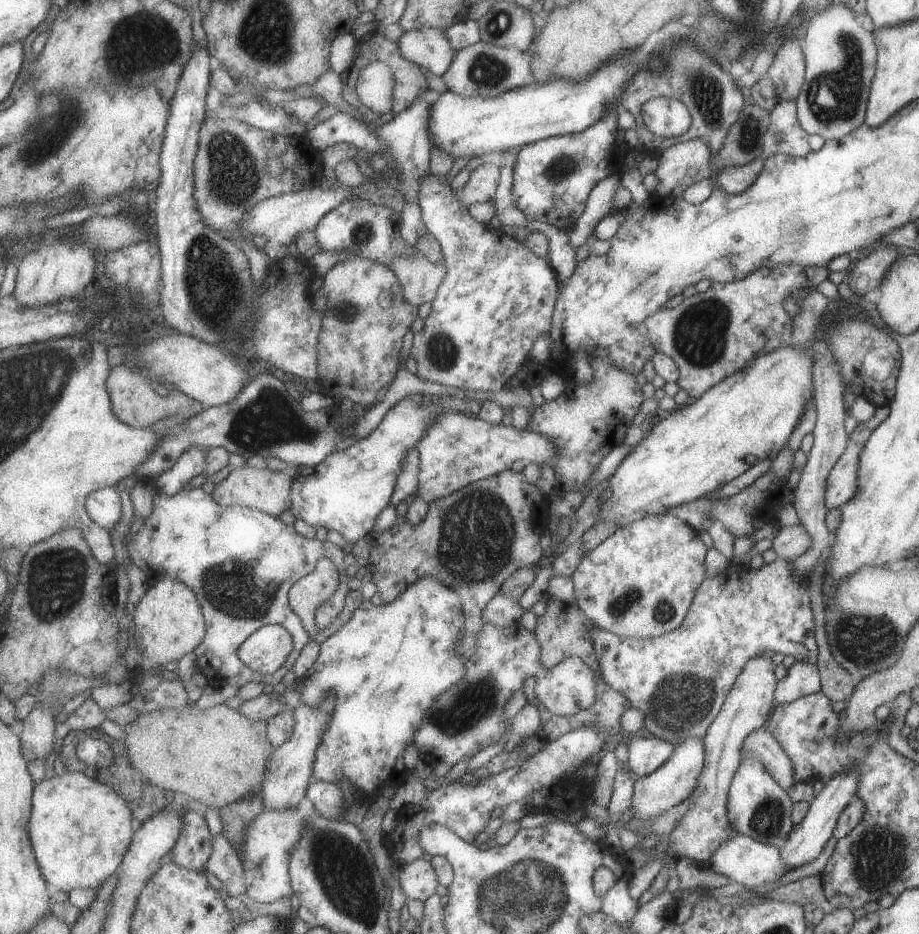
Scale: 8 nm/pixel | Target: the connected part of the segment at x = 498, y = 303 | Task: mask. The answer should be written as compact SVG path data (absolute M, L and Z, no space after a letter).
M431 173L431 176L427 176L427 178L421 182L419 198L421 198L419 203L423 209L425 226L427 226L431 234L441 243L447 272L443 284L439 286L437 298L435 298L432 303L431 312L425 319L423 329L416 332L413 337L413 345L409 353L417 362L418 375L431 383L453 386L466 392L469 392L469 390L477 390L477 393L481 392L481 390L485 392L495 392L495 390L508 388L508 383L511 378L517 374L518 369L521 368L521 364L525 362L525 358L532 354L535 340L537 340L541 334L550 336L551 328L553 328L553 314L555 314L555 306L557 305L559 292L561 292L561 278L554 267L551 266L551 263L547 259L536 255L525 242L519 241L517 238L513 238L513 236L509 236L509 234L498 228L475 220L470 213L470 207L465 206L465 204L459 200L459 197L451 185L447 185L445 182L439 182L437 175Z

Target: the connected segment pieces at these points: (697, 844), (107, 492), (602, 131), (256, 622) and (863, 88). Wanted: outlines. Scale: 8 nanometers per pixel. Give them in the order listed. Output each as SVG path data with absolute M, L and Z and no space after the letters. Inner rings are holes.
M765 654L765 656L747 660L747 664L743 666L731 685L715 720L711 721L702 738L703 770L697 777L693 792L688 796L691 808L675 824L675 828L668 832L668 848L675 854L676 859L689 858L695 864L708 864L711 854L714 854L723 842L736 836L727 818L727 794L731 779L740 763L743 740L749 732L765 726L774 705L774 688L777 682L773 675L774 667L771 657Z
M105 487L91 492L87 498L86 509L95 522L109 531L109 528L113 528L123 516L119 490L116 487Z
M617 101L607 108L607 112L603 114L602 118L599 118L599 121L577 134L554 136L523 146L513 167L511 192L513 202L524 213L527 220L539 220L539 222L547 222L547 224L553 224L566 231L573 230L574 224L579 222L579 217L586 209L586 200L591 188L613 172L620 173L621 168L625 165L623 129L617 126L615 114L617 114Z
M192 488L191 490L179 490L177 494L174 496L169 496L169 494L165 494L165 492L160 492L160 496L155 495L155 510L151 512L151 516L149 518L144 519L144 524L138 530L135 532L132 536L130 535L131 540L129 542L123 542L123 545L125 545L125 548L127 549L127 552L130 554L131 561L147 576L147 586L151 587L153 585L153 581L160 581L161 579L167 578L167 577L175 577L179 578L179 580L183 580L187 586L191 586L193 590L195 590L195 594L197 594L197 598L199 598L199 602L201 603L203 614L206 618L206 637L205 640L203 640L202 644L199 645L195 650L195 656L196 656L196 666L199 671L201 671L205 676L207 676L207 680L213 687L222 687L224 685L229 686L245 686L245 684L249 683L250 681L255 682L261 682L265 683L269 689L273 686L277 686L285 676L287 676L287 672L291 672L291 670L294 670L295 662L298 661L298 658L300 654L303 652L303 648L305 648L305 645L308 641L308 635L306 632L306 628L303 622L303 619L293 610L293 607L290 603L290 590L301 580L301 578L305 578L308 574L311 574L317 568L317 564L319 564L319 561L321 558L330 558L335 562L337 565L337 568L341 574L341 586L339 586L339 590L335 592L335 596L329 600L329 602L325 602L325 604L322 604L319 607L319 610L316 614L316 620L315 624L319 626L319 628L329 628L331 624L337 620L337 616L339 616L339 613L343 611L343 609L346 607L346 600L347 600L347 594L351 592L349 589L349 574L347 574L347 566L345 565L345 556L347 553L343 552L342 548L339 548L339 546L336 546L333 544L333 542L327 541L327 540L318 540L316 537L313 539L306 538L305 536L302 536L295 530L295 526L293 525L287 525L281 518L277 518L277 516L263 512L259 509L254 508L247 508L242 507L241 505L235 505L235 506L228 506L224 507L222 504L218 503L215 500L215 497L212 495L212 493L207 493L203 488ZM265 625L281 625L284 626L285 629L289 630L291 634L293 635L294 640L294 649L293 652L289 655L289 658L287 659L287 662L277 671L275 674L272 675L261 675L254 673L249 666L247 666L245 663L242 662L242 658L238 655L240 646L255 632L261 629Z
M833 4L811 16L806 30L801 34L805 72L801 90L794 100L796 116L801 128L809 134L818 134L823 139L838 140L859 128L864 123L870 84L876 66L876 46L873 33L866 31L855 14L845 4Z

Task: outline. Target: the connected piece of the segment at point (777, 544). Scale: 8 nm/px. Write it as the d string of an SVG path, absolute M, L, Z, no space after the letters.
M797 524L795 526L777 526L778 532L771 540L771 548L777 554L777 557L783 560L792 561L809 550L811 546L811 538L809 534L803 530L803 526Z

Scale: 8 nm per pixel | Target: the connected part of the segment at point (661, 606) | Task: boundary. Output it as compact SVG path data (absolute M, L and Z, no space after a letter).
M669 513L662 514L661 516L643 516L641 520L630 522L629 524L625 524L625 526L620 526L614 530L613 534L595 546L593 550L587 551L572 574L572 577L574 578L574 587L579 600L579 610L581 610L585 615L585 618L588 618L594 626L607 630L607 632L616 634L619 637L655 638L655 636L667 634L667 632L679 628L679 625L682 624L682 620L687 614L687 609L691 606L691 601L695 596L696 590L706 577L703 559L705 558L707 549L708 548L703 544L698 531L693 530L686 522L679 520L679 518Z

